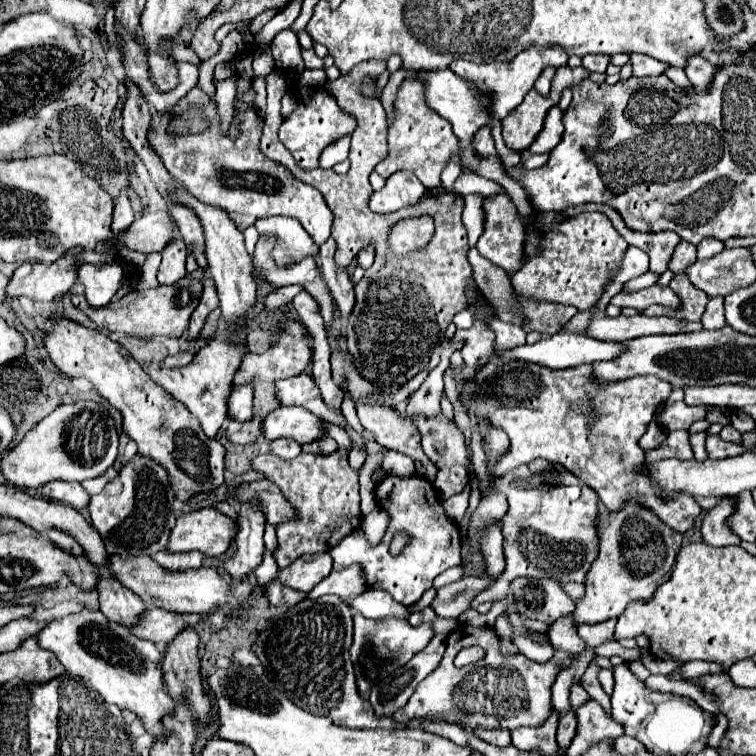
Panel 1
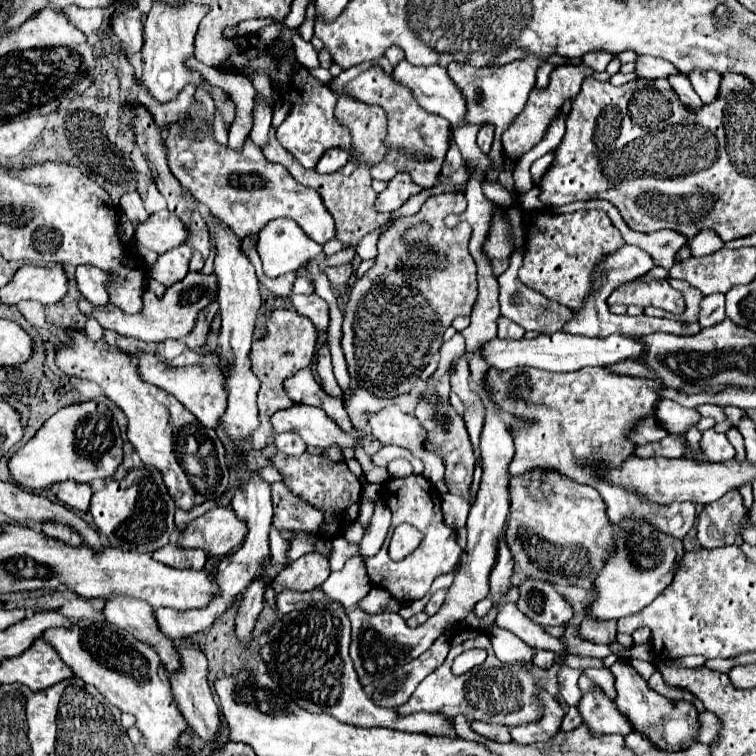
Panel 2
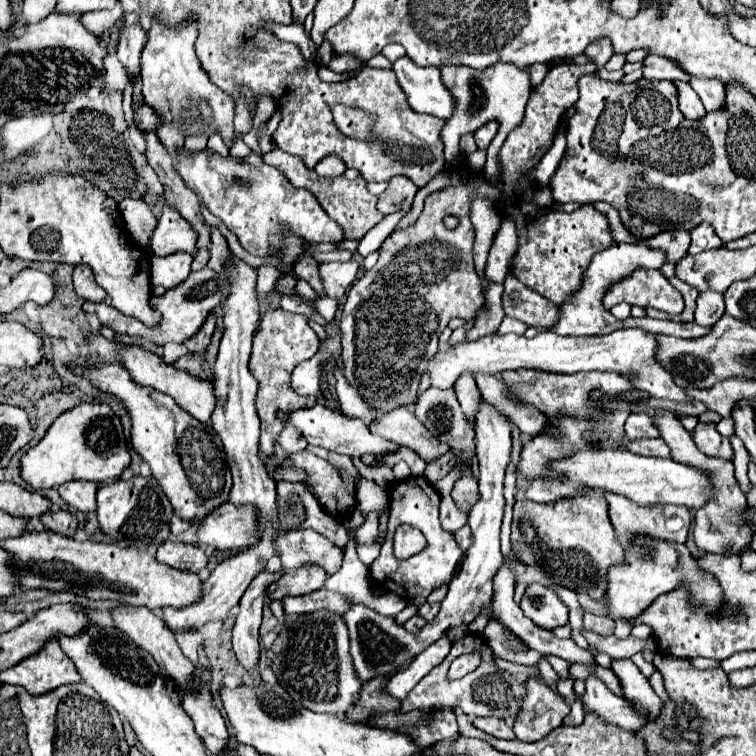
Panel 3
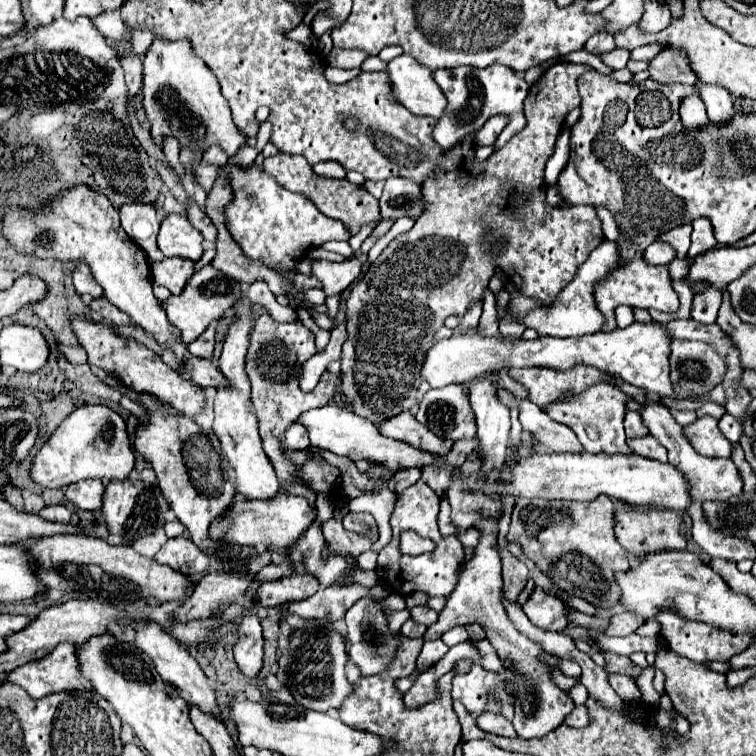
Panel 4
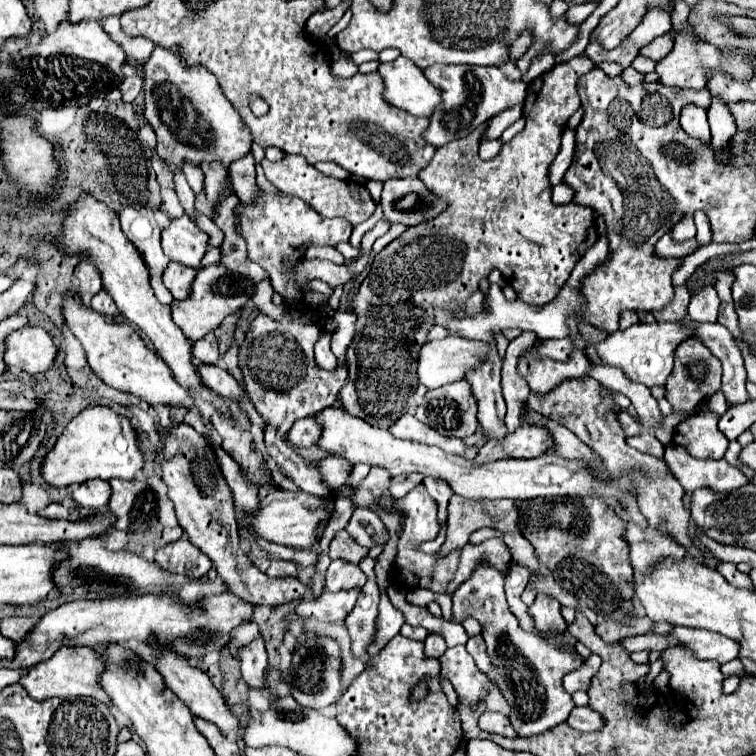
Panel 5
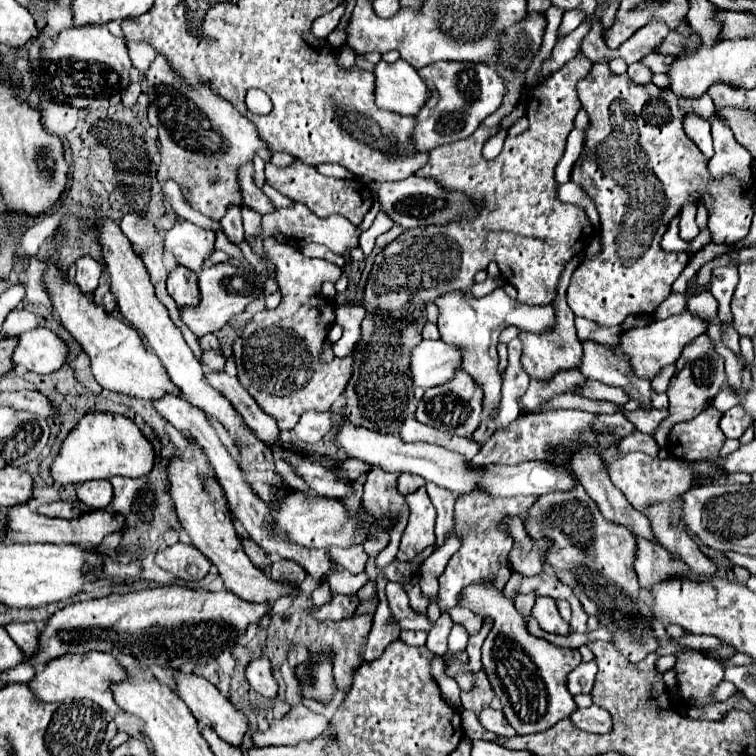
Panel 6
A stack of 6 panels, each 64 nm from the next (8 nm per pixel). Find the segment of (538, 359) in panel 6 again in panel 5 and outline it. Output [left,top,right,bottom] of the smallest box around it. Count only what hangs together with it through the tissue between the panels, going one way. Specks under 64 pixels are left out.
[518,348,588,396]

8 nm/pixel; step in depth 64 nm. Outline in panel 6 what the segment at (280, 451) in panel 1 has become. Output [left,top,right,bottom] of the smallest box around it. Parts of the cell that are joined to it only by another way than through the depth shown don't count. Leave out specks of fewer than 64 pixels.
[294,412,332,444]

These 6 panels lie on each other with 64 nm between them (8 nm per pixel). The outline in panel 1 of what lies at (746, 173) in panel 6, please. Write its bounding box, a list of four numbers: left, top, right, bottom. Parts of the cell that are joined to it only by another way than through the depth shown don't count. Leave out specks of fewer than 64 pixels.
[684,54,716,88]

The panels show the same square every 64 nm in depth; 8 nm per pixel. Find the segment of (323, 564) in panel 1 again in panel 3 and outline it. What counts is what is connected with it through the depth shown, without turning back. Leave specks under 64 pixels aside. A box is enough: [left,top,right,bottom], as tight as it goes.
[268,564,326,600]

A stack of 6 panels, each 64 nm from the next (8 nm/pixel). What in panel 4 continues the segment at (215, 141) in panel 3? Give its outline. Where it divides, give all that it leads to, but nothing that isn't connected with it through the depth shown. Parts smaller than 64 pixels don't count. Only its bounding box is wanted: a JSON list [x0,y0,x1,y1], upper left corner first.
[202,144,228,166]

